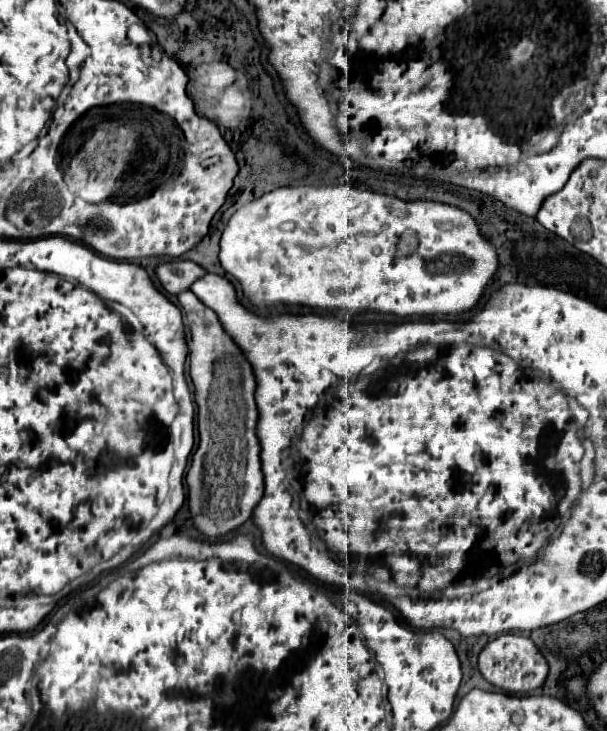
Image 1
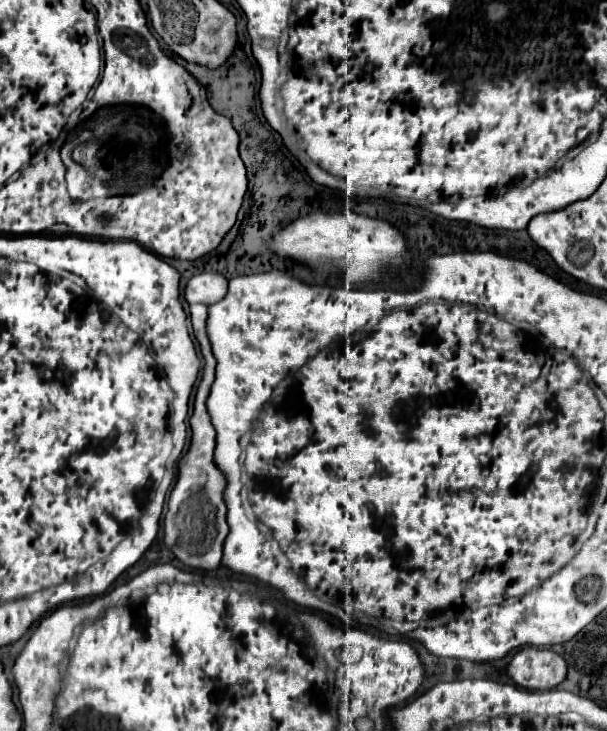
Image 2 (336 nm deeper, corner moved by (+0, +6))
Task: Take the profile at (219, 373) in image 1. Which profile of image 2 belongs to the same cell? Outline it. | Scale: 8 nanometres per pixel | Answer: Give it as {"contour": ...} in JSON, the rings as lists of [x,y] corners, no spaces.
{"contour":[[[195,303],[191,305],[191,325],[193,325],[193,331],[195,331],[195,337],[201,345],[201,355],[205,359],[205,367],[203,367],[203,375],[201,375],[201,383],[197,387],[197,393],[195,393],[195,411],[191,415],[191,447],[187,451],[187,455],[181,459],[179,463],[179,479],[169,495],[169,511],[165,515],[165,543],[167,547],[177,555],[177,559],[189,567],[197,567],[197,569],[217,569],[219,563],[221,563],[221,557],[223,557],[223,543],[225,543],[225,537],[229,533],[229,525],[227,525],[227,505],[225,505],[225,489],[227,489],[227,477],[223,475],[223,471],[217,467],[215,463],[215,427],[211,423],[211,415],[207,411],[207,397],[209,397],[209,389],[215,381],[215,357],[211,353],[211,343],[209,343],[209,337],[207,337],[207,305],[203,303]]]}

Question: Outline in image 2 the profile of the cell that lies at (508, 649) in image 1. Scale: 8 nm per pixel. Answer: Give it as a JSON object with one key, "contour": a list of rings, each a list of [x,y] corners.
{"contour":[[[525,645],[511,655],[505,671],[519,687],[545,691],[557,687],[565,679],[567,663],[551,649]]]}

